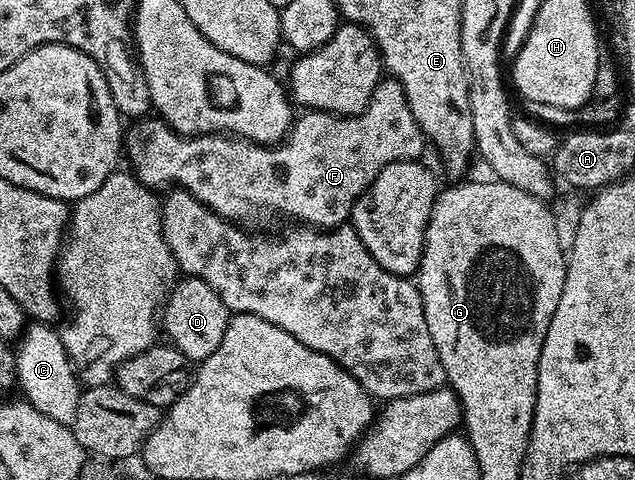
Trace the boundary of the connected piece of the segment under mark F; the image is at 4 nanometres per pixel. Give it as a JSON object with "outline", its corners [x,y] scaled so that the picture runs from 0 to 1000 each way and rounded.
{"outline":[[[609,158],[584,194],[576,225],[565,238],[535,242],[513,229],[483,229],[463,248],[452,285],[438,300],[411,304],[392,288],[354,279],[304,279],[290,283],[265,263],[249,242],[214,252],[197,279],[197,329],[206,335],[205,352],[233,392],[274,383],[296,396],[310,417],[331,431],[351,454],[372,467],[420,463],[433,444],[465,454],[466,465],[506,479],[524,479],[551,456],[559,419],[587,383],[587,375],[613,342],[646,338],[661,327],[669,290],[638,204],[631,175]]]}

